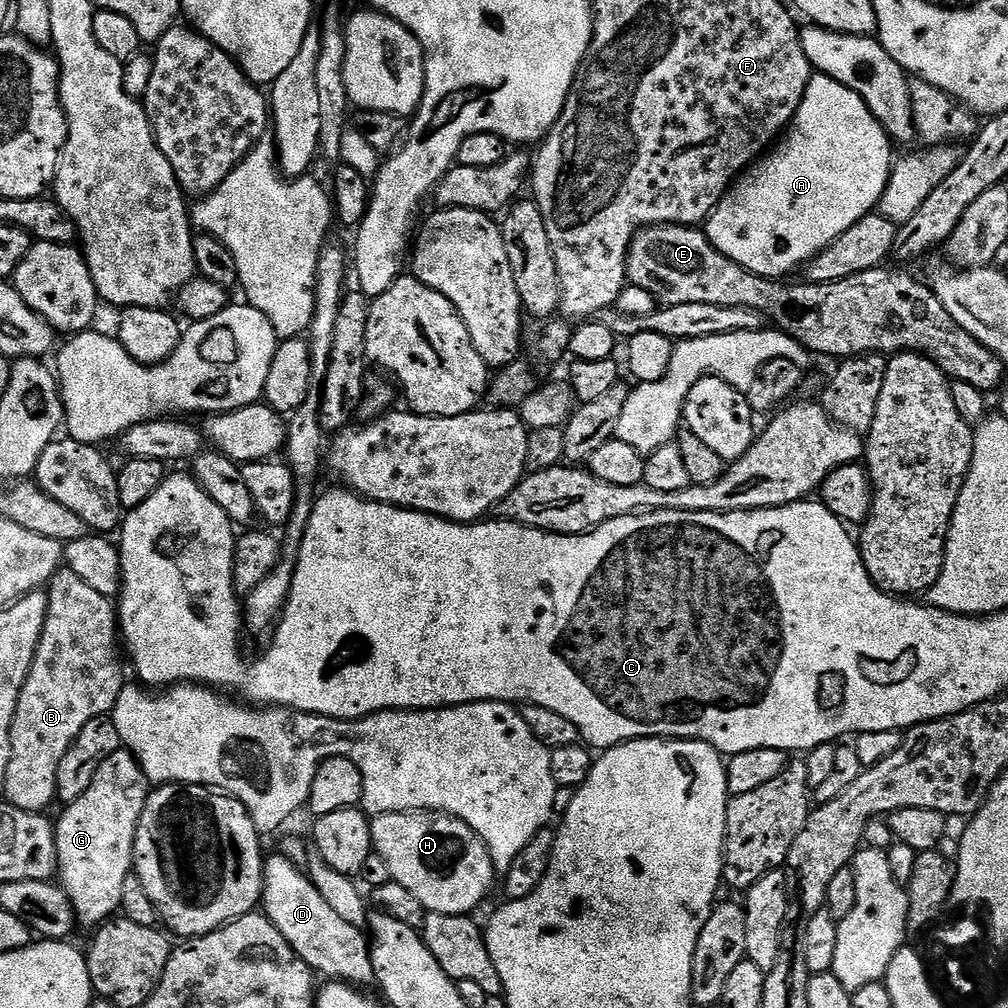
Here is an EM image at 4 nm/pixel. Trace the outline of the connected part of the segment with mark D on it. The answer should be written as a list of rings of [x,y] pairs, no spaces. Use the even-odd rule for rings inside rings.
[[[283,854],[269,855],[264,861],[262,912],[313,973],[321,972],[329,981],[353,986],[371,985],[375,981],[369,937],[338,918],[307,875]]]

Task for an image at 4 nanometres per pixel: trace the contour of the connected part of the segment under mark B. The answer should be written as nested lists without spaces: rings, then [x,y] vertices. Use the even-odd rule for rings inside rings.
[[[66,566],[61,567],[60,571],[52,575],[51,580],[46,585],[46,591],[48,593],[46,626],[42,630],[42,638],[36,647],[36,657],[30,666],[30,674],[22,686],[20,697],[16,703],[16,713],[14,714],[12,733],[10,734],[10,766],[6,770],[6,782],[2,785],[2,792],[8,795],[5,796],[7,803],[27,812],[39,813],[48,810],[44,808],[50,807],[52,800],[54,804],[54,801],[57,799],[56,779],[58,778],[58,762],[62,762],[66,750],[70,750],[74,738],[78,738],[78,734],[82,734],[82,726],[86,726],[86,722],[90,722],[99,716],[108,716],[114,705],[118,702],[118,694],[124,689],[126,683],[124,664],[120,661],[120,652],[122,656],[122,637],[118,631],[117,605],[109,597],[98,594],[98,590],[90,590],[90,586],[86,586],[86,582],[82,582],[82,578],[78,578],[78,574],[74,574],[74,570],[70,570]]]

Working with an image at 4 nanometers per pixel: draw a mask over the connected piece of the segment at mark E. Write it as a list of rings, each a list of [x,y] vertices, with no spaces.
[[[656,224],[652,228],[641,228],[639,232],[636,233],[636,237],[632,240],[631,246],[628,248],[628,263],[626,265],[626,280],[628,284],[633,284],[634,286],[642,286],[642,290],[646,290],[649,292],[657,302],[661,305],[667,306],[669,304],[673,304],[674,306],[682,306],[682,302],[706,302],[710,306],[746,306],[750,310],[758,310],[759,312],[763,312],[765,317],[769,321],[777,320],[779,331],[786,332],[788,335],[792,336],[795,340],[799,342],[800,345],[803,346],[809,353],[815,354],[815,352],[821,352],[824,356],[836,356],[835,358],[847,358],[850,356],[862,356],[865,354],[895,354],[898,352],[919,352],[920,355],[925,356],[926,358],[930,358],[932,361],[936,363],[936,365],[944,371],[949,378],[952,380],[961,380],[962,382],[970,382],[970,386],[978,386],[978,390],[985,394],[995,393],[997,389],[1001,387],[1005,383],[1004,380],[1004,372],[1006,372],[1006,366],[996,357],[993,352],[988,350],[986,346],[982,344],[982,342],[978,342],[978,338],[974,338],[970,334],[966,332],[966,330],[962,330],[962,326],[958,326],[958,322],[954,322],[954,318],[950,318],[950,314],[946,314],[946,306],[942,306],[942,302],[938,302],[938,298],[933,294],[931,287],[927,283],[919,284],[918,281],[915,280],[914,277],[911,276],[908,272],[899,272],[896,268],[888,268],[889,266],[881,266],[879,268],[871,268],[870,270],[862,270],[862,274],[850,274],[848,278],[842,278],[840,281],[830,281],[828,284],[814,284],[809,282],[802,282],[802,284],[784,284],[788,282],[781,282],[776,278],[769,278],[767,276],[759,276],[758,274],[754,274],[750,270],[746,270],[742,266],[738,266],[738,262],[734,262],[730,258],[726,258],[726,254],[722,254],[719,250],[717,250],[711,242],[708,241],[707,231],[701,230],[696,226],[689,226],[687,224]]]

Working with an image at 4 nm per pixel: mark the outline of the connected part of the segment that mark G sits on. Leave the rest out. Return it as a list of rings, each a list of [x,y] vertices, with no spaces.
[[[121,750],[110,754],[102,766],[98,766],[98,774],[94,774],[94,782],[86,789],[86,794],[63,809],[60,821],[55,821],[56,830],[56,866],[58,883],[70,898],[76,919],[89,930],[113,919],[121,911],[123,886],[128,876],[133,875],[132,847],[134,834],[138,826],[138,818],[142,818],[142,806],[146,806],[146,798],[150,785],[142,766],[132,757],[131,752]]]

